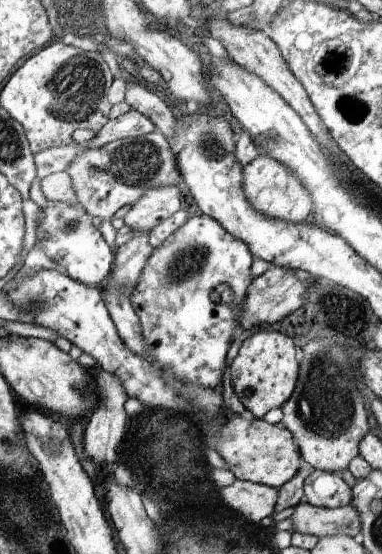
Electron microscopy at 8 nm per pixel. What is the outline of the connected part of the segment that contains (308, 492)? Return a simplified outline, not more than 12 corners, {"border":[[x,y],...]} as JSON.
{"border":[[314,470],[304,501],[321,508],[351,503],[340,473]]}

